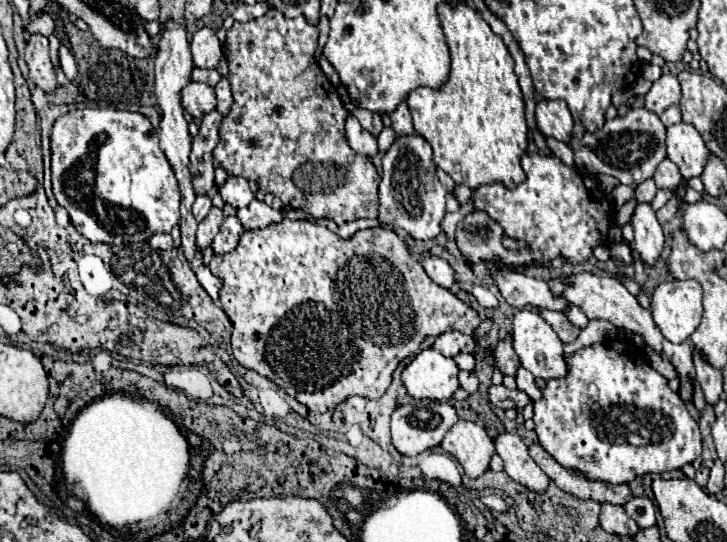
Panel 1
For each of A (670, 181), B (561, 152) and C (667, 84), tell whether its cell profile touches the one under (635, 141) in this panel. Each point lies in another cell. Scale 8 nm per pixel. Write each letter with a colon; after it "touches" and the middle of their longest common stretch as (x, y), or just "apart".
A: touches (658, 164)
B: touches (573, 155)
C: touches (651, 111)

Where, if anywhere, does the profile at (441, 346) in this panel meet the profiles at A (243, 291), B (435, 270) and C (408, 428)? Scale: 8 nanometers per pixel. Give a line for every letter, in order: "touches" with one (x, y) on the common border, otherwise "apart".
A: touches (454, 330)
B: apart
C: apart

